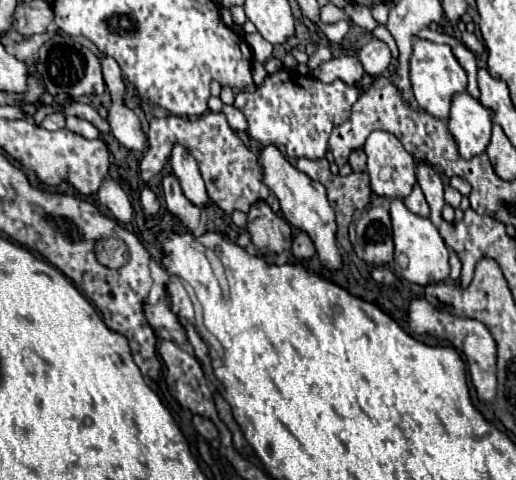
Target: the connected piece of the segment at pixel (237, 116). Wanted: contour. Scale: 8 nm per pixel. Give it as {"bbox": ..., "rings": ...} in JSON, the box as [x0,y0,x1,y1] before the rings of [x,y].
{"bbox":[223,105,247,131],"rings":[[[225,105],[223,107],[223,113],[227,115],[227,121],[229,121],[229,125],[231,125],[233,131],[247,131],[247,121],[245,121],[243,113],[237,107]]]}

